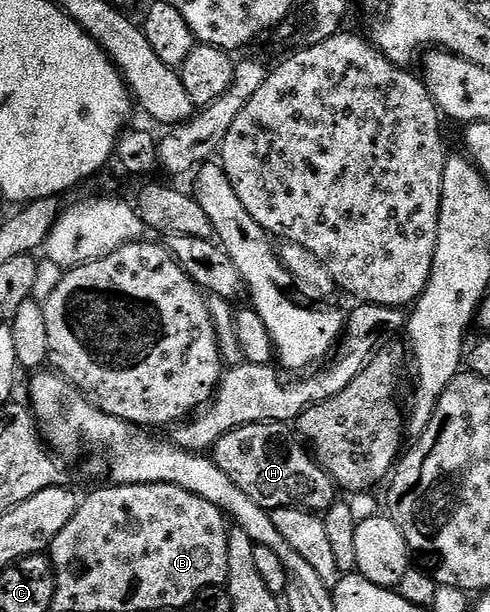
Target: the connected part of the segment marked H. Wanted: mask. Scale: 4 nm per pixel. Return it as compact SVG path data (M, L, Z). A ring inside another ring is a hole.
M252 423L223 433L211 448L211 458L255 505L272 513L280 507L327 512L339 499L333 478L317 464L308 446L284 423Z

